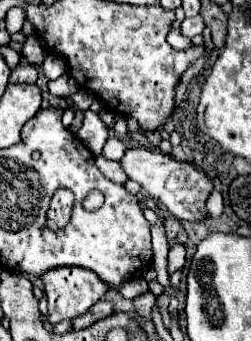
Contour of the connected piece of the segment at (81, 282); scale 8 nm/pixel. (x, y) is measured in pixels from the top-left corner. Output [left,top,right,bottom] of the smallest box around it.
[41,267,109,323]

